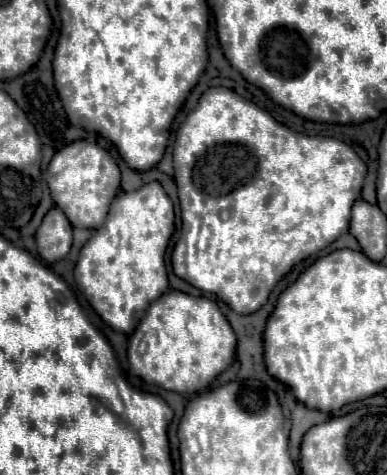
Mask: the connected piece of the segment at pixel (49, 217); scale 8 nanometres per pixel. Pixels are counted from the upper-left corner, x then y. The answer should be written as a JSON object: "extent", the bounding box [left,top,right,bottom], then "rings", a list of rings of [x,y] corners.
{"extent":[35,207,73,263],"rings":[[[53,207],[43,217],[43,223],[35,233],[37,251],[39,251],[41,259],[47,263],[63,259],[71,249],[71,239],[73,239],[73,231],[71,231],[71,225],[69,225],[65,213],[61,213],[61,209]]]}

